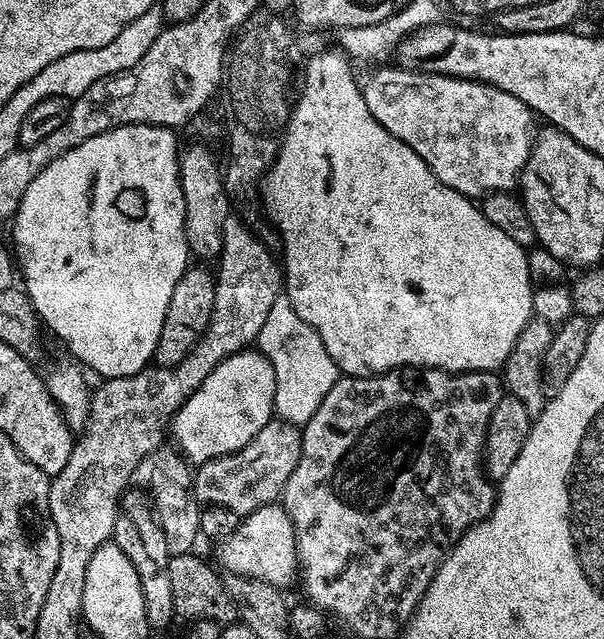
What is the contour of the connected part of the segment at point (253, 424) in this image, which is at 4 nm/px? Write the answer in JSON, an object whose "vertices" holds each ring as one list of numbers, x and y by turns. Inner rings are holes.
{"vertices":[[242,351,220,361,215,371,211,371,211,375,207,375,200,387,185,400,172,419,171,437,177,440,176,448,189,465,196,467,247,447,247,443,251,443,251,439,263,431,265,424,274,420,274,403,275,371,271,371,271,363,259,351]]}

